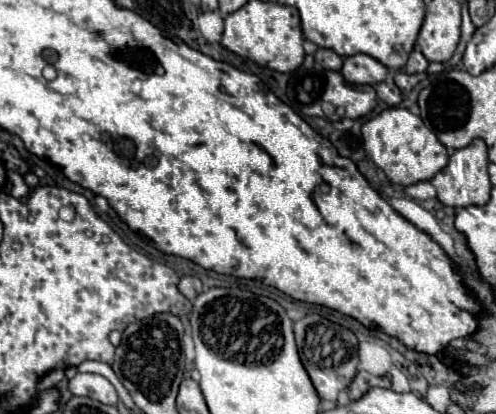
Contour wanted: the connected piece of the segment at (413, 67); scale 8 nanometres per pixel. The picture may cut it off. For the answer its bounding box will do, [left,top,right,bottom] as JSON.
[403,47,427,75]

